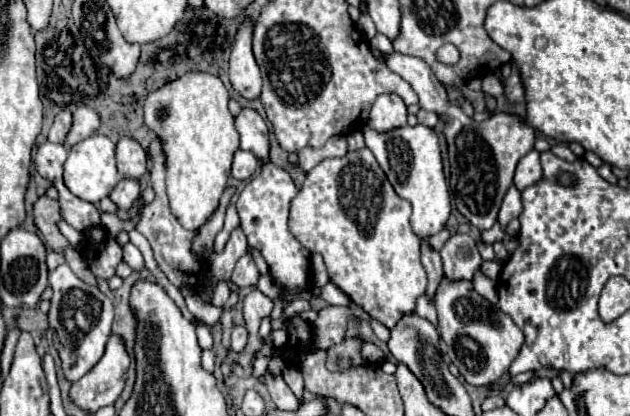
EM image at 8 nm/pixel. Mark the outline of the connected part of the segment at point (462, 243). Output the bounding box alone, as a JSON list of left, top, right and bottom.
[440,234,482,280]

